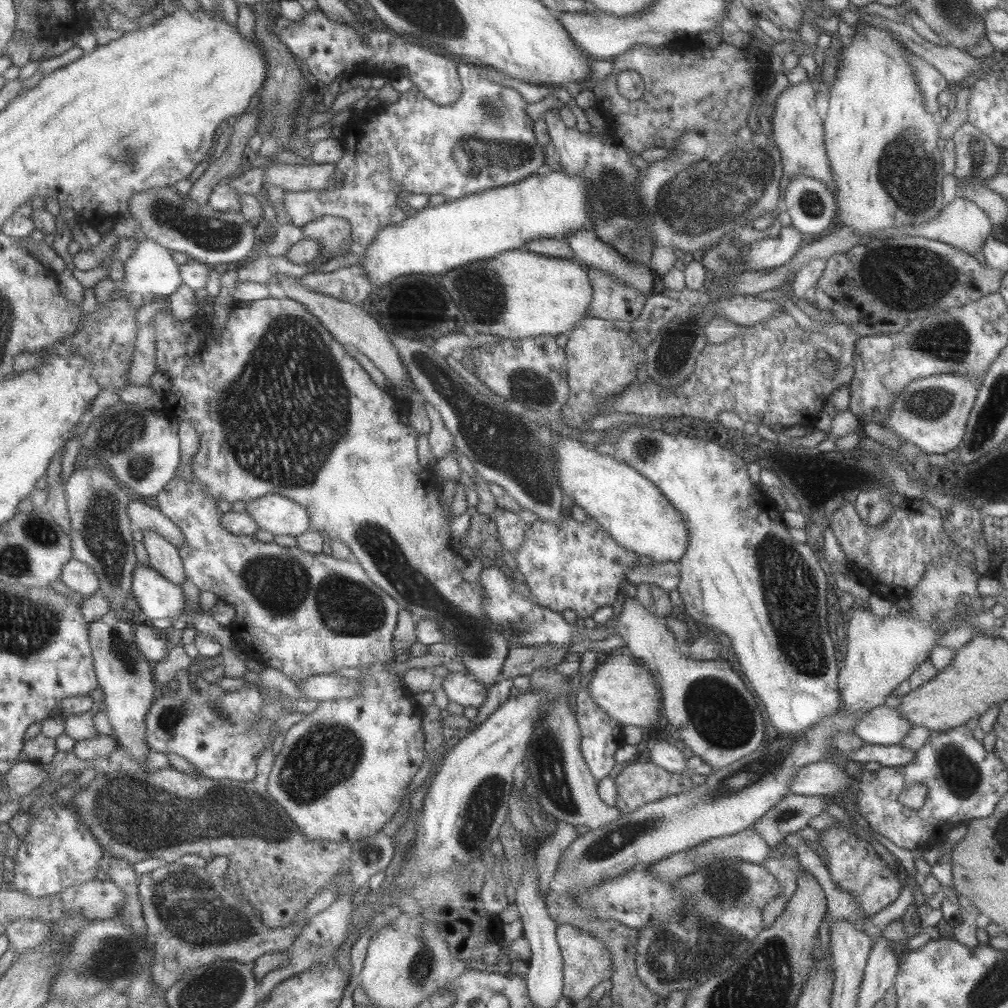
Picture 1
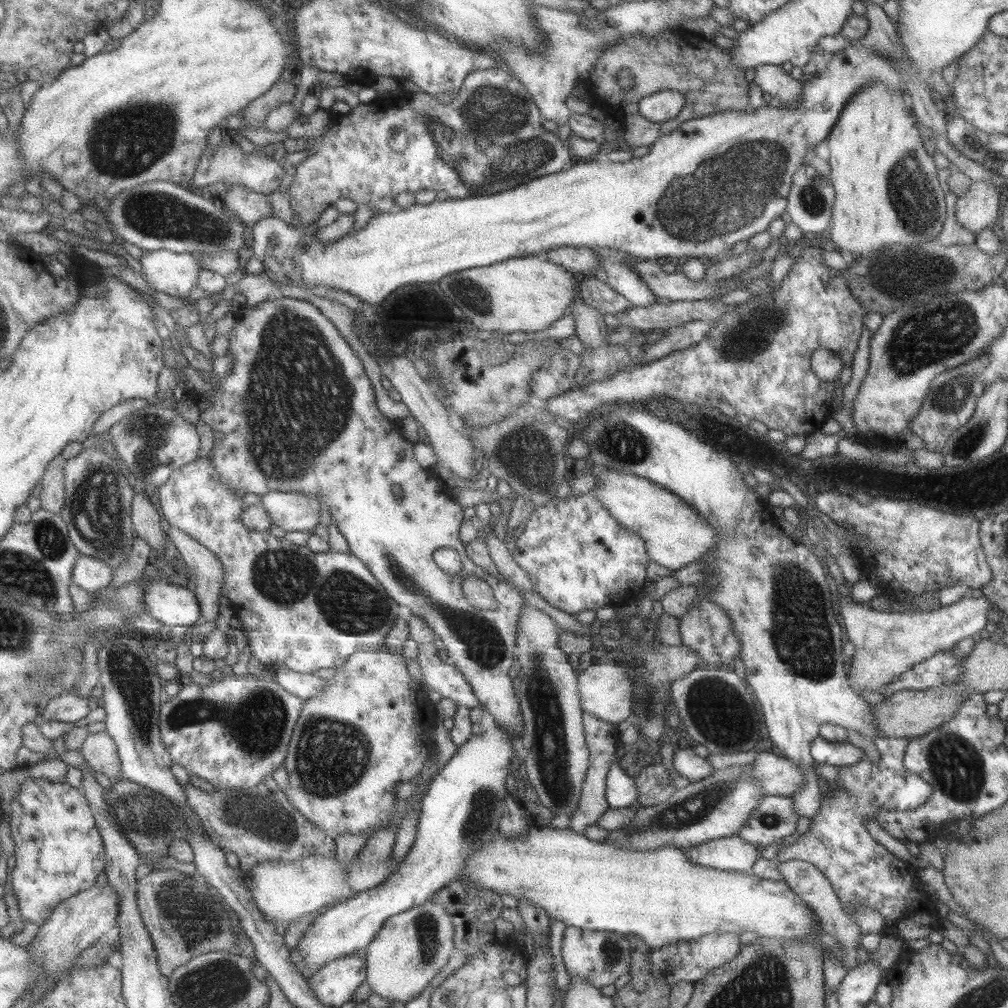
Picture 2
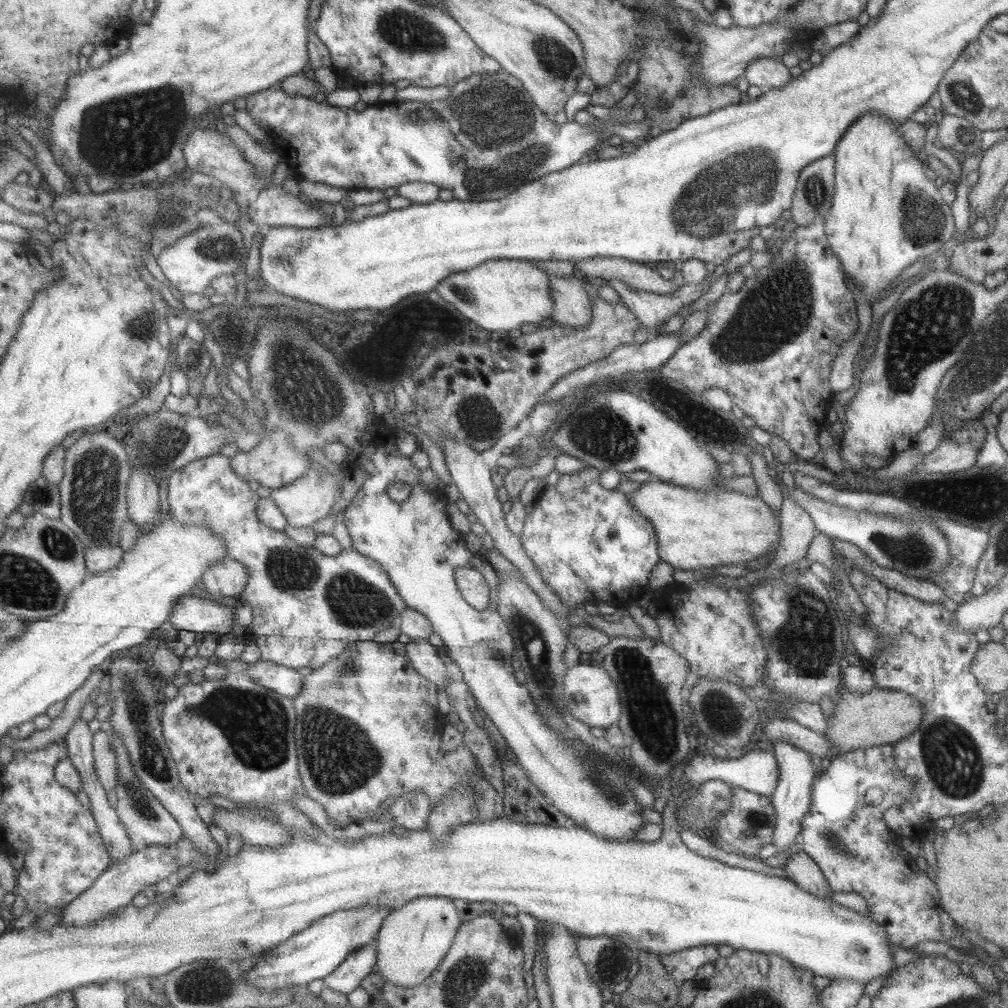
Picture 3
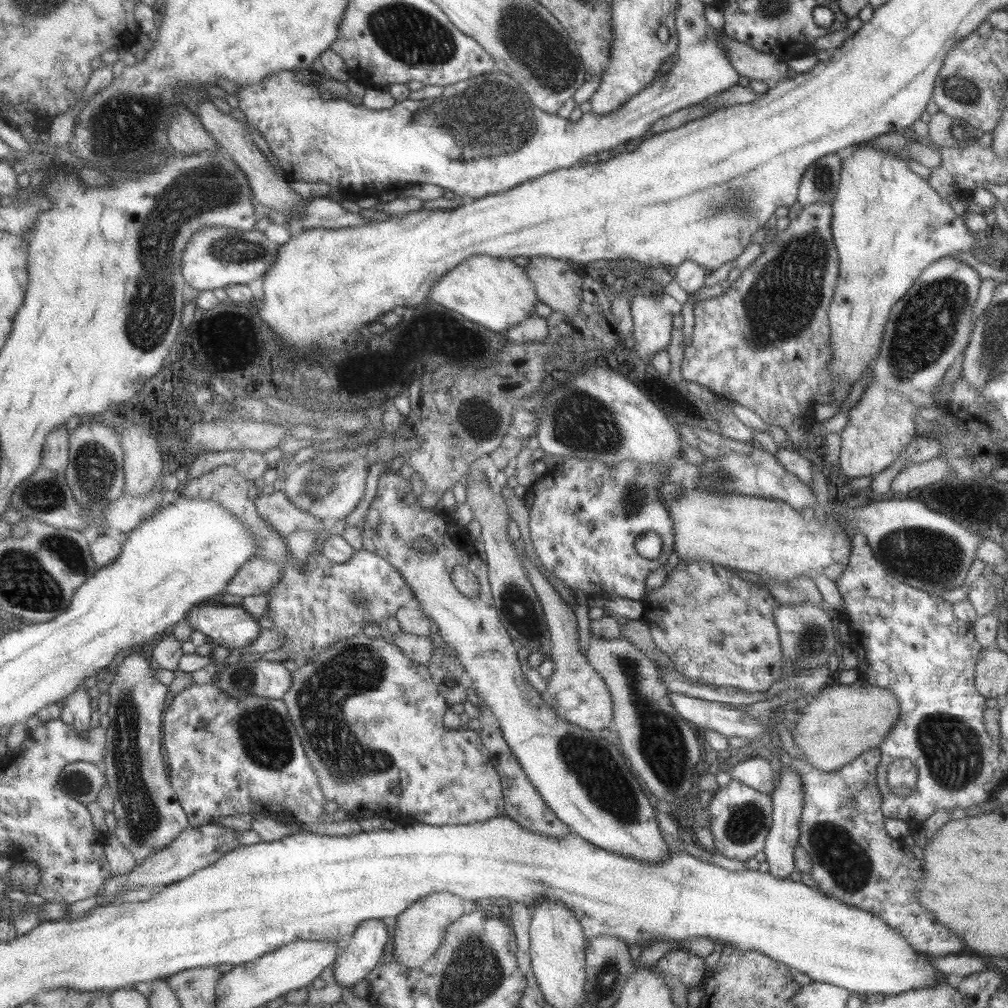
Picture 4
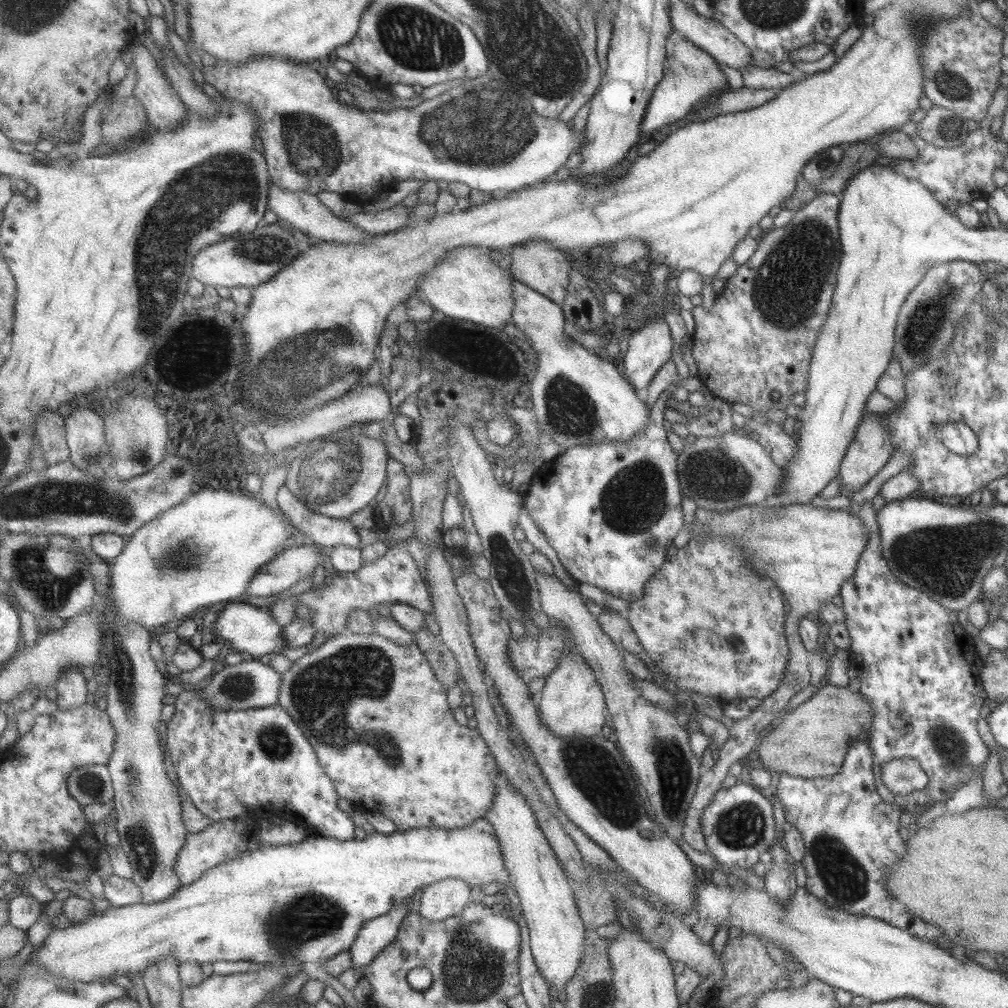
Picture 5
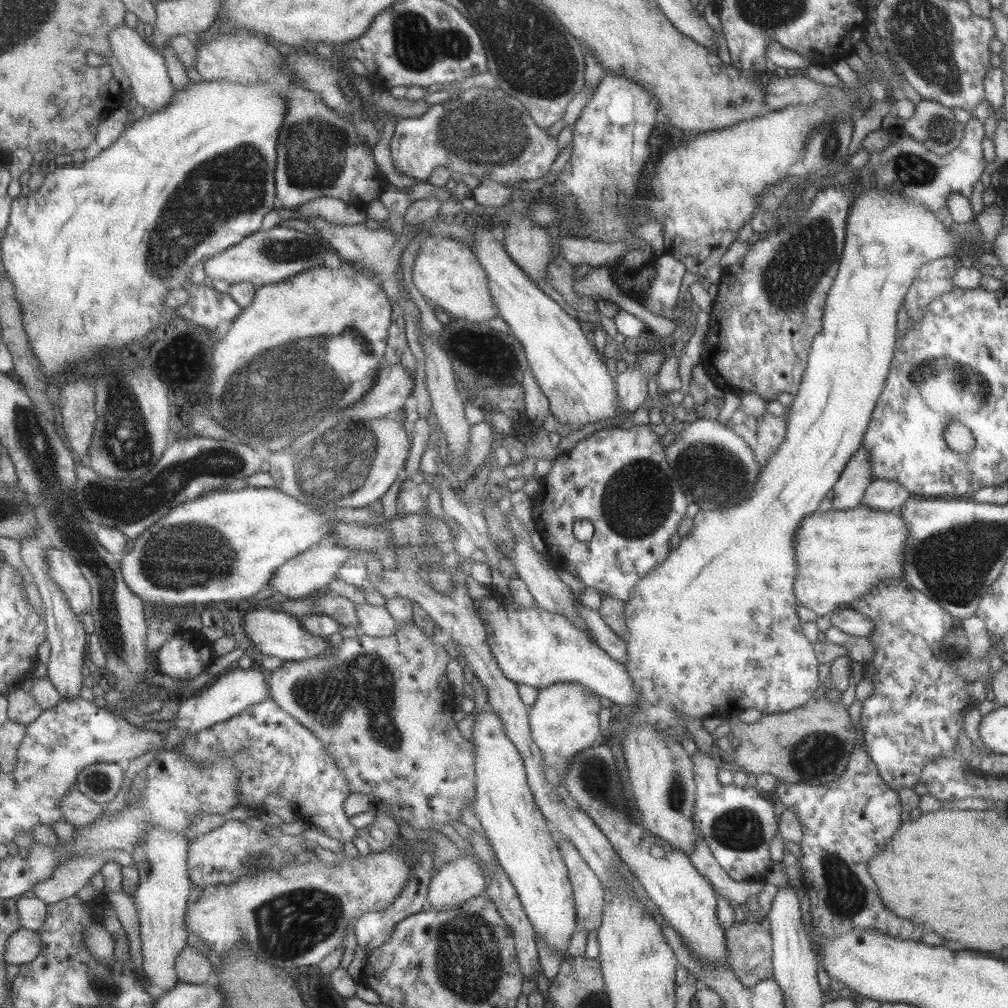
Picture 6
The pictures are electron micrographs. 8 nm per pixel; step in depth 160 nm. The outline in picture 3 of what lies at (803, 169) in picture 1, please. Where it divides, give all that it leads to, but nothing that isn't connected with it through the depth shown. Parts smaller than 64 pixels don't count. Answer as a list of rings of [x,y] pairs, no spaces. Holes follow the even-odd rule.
[[[779,57],[755,59],[745,67],[743,76],[749,85],[758,86],[762,90],[781,88],[792,79],[789,69],[783,66]]]

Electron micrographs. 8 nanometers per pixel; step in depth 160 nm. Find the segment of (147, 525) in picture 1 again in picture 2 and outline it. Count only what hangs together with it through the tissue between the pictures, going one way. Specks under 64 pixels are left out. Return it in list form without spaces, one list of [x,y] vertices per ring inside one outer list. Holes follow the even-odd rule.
[[[170,525],[167,534],[178,549],[188,568],[198,578],[193,585],[198,595],[202,616],[199,623],[217,620],[219,602],[224,587],[224,570],[222,562],[209,549],[195,541],[187,532]]]

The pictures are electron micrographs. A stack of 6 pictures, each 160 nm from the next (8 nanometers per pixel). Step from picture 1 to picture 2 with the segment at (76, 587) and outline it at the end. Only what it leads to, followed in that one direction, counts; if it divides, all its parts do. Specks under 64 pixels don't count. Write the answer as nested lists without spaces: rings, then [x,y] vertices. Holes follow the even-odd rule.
[[[83,555],[75,565],[72,581],[89,594],[93,594],[109,586],[114,571],[114,568],[107,566],[100,558]]]

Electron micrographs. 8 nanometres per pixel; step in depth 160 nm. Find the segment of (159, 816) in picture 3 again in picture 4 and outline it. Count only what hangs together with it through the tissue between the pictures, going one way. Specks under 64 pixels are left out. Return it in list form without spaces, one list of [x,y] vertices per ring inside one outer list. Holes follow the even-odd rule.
[[[141,652],[129,655],[129,658],[117,668],[117,675],[107,692],[111,697],[107,711],[111,721],[107,728],[107,746],[104,758],[108,783],[116,796],[113,812],[118,825],[114,834],[133,853],[138,863],[142,863],[158,850],[170,845],[180,834],[183,834],[185,829],[191,826],[188,814],[182,803],[179,802],[177,791],[167,773],[163,740],[164,716],[168,707],[167,696],[171,690],[167,684],[155,682],[151,677],[154,669],[154,662],[147,662],[147,658]]]

